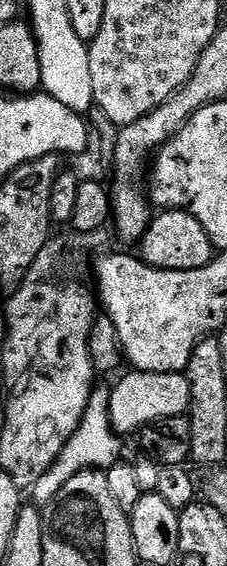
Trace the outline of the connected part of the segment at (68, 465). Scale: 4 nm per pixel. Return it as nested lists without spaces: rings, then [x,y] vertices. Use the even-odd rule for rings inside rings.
[[[101,388],[91,390],[88,408],[84,412],[76,432],[64,444],[56,464],[52,464],[52,468],[48,468],[48,472],[44,472],[44,476],[40,476],[40,480],[36,480],[36,484],[32,488],[35,498],[33,501],[38,504],[53,502],[54,497],[60,492],[60,488],[64,488],[64,484],[68,484],[68,480],[72,480],[72,476],[76,476],[76,472],[85,470],[106,472],[115,462],[119,461],[121,454],[118,453],[122,450],[122,442],[123,439],[115,434],[114,427],[110,424],[107,391],[105,389],[102,391]]]

